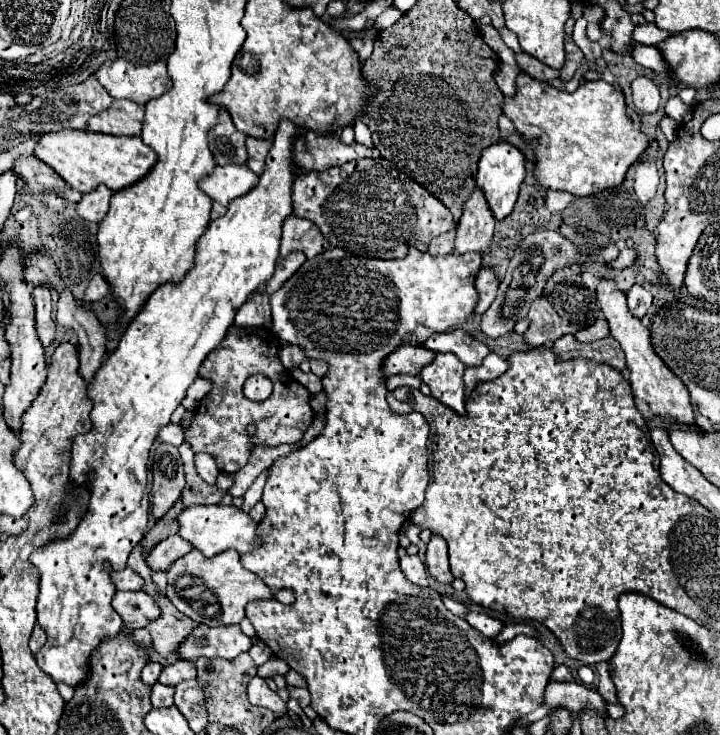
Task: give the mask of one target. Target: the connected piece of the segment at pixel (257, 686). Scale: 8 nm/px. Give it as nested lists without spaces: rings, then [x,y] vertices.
[[[253,677],[253,681],[251,681],[249,687],[247,687],[247,695],[249,695],[249,701],[251,701],[253,705],[269,707],[275,715],[283,715],[283,713],[287,711],[285,701],[283,701],[275,691],[271,691],[271,689],[265,685],[265,679],[261,679],[261,677]]]

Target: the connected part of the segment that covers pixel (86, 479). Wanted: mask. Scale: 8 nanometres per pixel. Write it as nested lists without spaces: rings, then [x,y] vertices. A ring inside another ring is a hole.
[[[281,121],[273,147],[269,151],[269,159],[265,161],[265,171],[259,177],[259,183],[243,195],[235,199],[227,213],[209,223],[201,239],[197,241],[195,265],[181,281],[163,283],[153,295],[145,301],[141,311],[131,319],[127,331],[123,333],[119,347],[113,355],[103,363],[97,371],[95,381],[89,385],[87,395],[93,399],[91,421],[93,429],[85,435],[73,439],[71,451],[71,481],[87,483],[91,491],[91,503],[81,517],[77,529],[69,535],[69,539],[57,539],[31,555],[31,563],[41,571],[39,595],[37,600],[37,623],[43,627],[47,635],[45,645],[35,655],[41,671],[53,677],[55,683],[65,683],[71,689],[81,687],[89,675],[89,661],[93,651],[101,645],[107,635],[115,635],[123,627],[121,615],[113,609],[111,599],[115,593],[115,583],[111,581],[111,573],[103,567],[103,561],[109,561],[113,569],[125,569],[127,557],[131,549],[143,539],[147,531],[149,517],[149,495],[147,495],[147,457],[151,443],[157,437],[159,427],[169,423],[173,411],[183,401],[187,387],[199,377],[199,367],[205,357],[219,347],[225,339],[229,327],[233,325],[237,309],[265,283],[273,271],[279,255],[281,241],[281,225],[285,217],[291,215],[291,185],[293,185],[293,161],[289,159],[289,151],[293,145],[293,135],[297,135],[297,127],[289,121]],[[67,649],[75,649],[77,659],[71,659]]]

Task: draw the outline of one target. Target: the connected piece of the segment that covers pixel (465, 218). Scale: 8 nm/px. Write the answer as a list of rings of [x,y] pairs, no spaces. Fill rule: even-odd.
[[[475,187],[471,197],[465,201],[461,219],[457,223],[457,239],[455,239],[455,251],[477,251],[485,253],[493,239],[497,219],[493,217],[489,203],[485,203],[485,193]]]

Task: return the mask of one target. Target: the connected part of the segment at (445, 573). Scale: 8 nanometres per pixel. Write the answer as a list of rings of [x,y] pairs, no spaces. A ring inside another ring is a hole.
[[[433,535],[431,541],[427,543],[427,569],[429,573],[439,581],[439,583],[453,583],[453,573],[449,569],[449,559],[447,559],[447,547],[445,539],[439,535]]]

